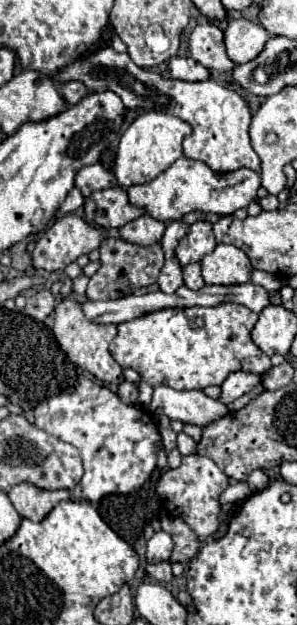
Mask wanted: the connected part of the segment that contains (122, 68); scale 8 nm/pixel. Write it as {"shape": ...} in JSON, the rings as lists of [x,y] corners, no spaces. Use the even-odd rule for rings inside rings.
{"shape":[[[112,47],[100,49],[88,57],[76,59],[72,65],[62,69],[56,77],[56,83],[64,83],[70,79],[82,81],[92,91],[112,89],[118,93],[128,109],[146,109],[160,111],[174,117],[180,117],[192,127],[192,133],[184,139],[184,155],[188,159],[198,159],[206,163],[214,171],[236,171],[240,167],[248,167],[258,171],[260,159],[250,145],[248,127],[250,127],[250,109],[246,101],[232,89],[218,85],[214,79],[208,81],[180,81],[166,79],[160,73],[138,67],[128,53],[116,53]]]}

